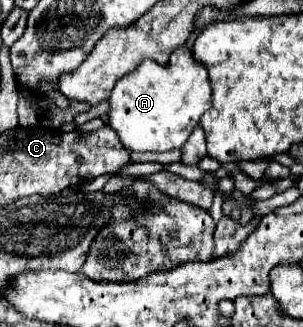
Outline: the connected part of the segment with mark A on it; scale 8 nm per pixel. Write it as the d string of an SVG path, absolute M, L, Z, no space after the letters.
M188 43L172 53L168 65L144 61L138 69L122 77L110 95L108 125L118 133L128 151L170 151L180 149L192 129L200 123L202 113L210 107L208 69L194 61Z

